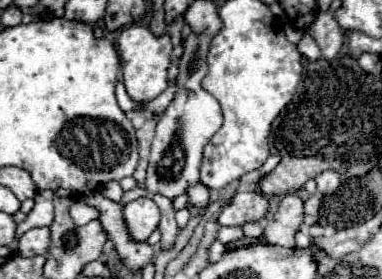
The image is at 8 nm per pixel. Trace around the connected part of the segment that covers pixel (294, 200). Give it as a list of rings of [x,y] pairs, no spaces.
[[[287,193],[275,213],[275,219],[271,219],[265,227],[265,241],[273,243],[273,245],[281,245],[281,247],[295,247],[295,231],[299,229],[303,221],[303,201],[293,195]]]

